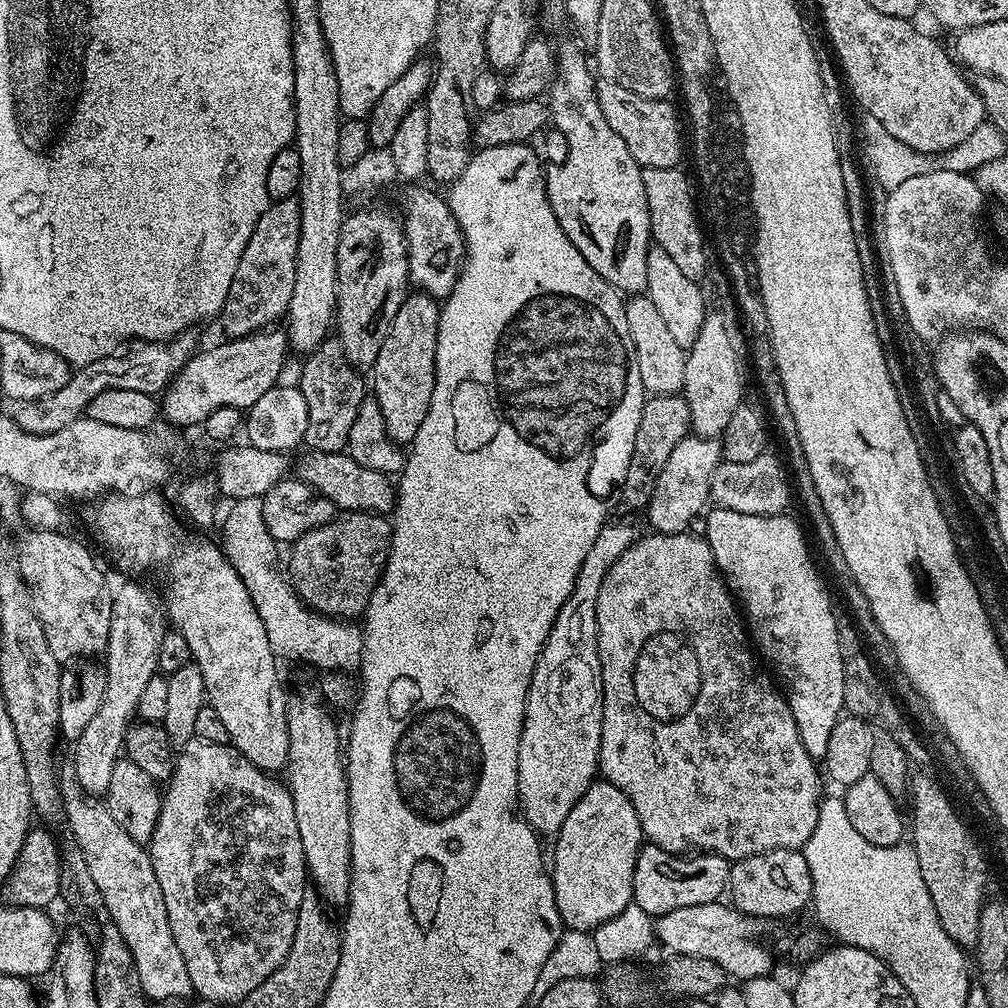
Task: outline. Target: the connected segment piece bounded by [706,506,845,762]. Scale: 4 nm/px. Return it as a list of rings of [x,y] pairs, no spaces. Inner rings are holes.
[[[716,506],[706,517],[706,539],[716,567],[746,617],[755,647],[762,656],[764,651],[763,659],[772,663],[771,671],[778,680],[780,675],[806,752],[813,760],[823,761],[830,734],[845,711],[842,650],[838,646],[838,612],[832,609],[828,588],[812,565],[804,532],[788,514],[759,516]]]

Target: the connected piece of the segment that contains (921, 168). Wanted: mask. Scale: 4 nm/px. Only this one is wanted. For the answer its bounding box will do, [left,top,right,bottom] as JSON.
[856,113,1006,194]

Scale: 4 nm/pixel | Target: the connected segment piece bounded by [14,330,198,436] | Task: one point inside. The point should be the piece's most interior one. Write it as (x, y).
(149, 365)

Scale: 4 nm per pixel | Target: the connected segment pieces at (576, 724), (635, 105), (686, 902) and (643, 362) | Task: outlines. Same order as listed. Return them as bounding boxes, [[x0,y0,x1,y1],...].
[[518,524,638,834],[596,79,680,168],[632,846,732,918],[625,294,686,398]]

